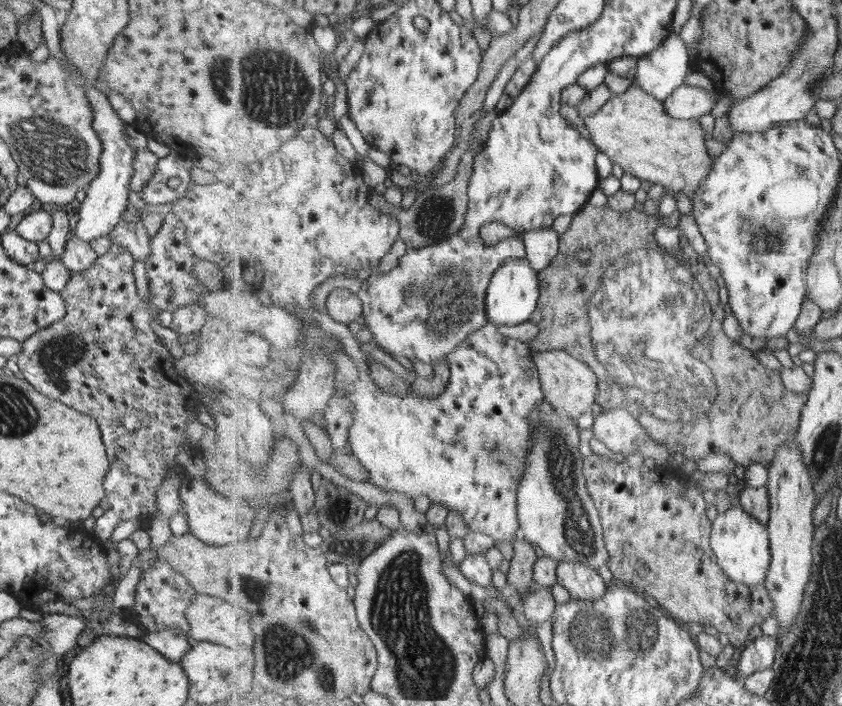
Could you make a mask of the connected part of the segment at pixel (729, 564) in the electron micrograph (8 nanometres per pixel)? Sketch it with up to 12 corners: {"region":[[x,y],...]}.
{"region":[[740,502],[715,513],[711,546],[738,583],[765,585],[768,526]]}

